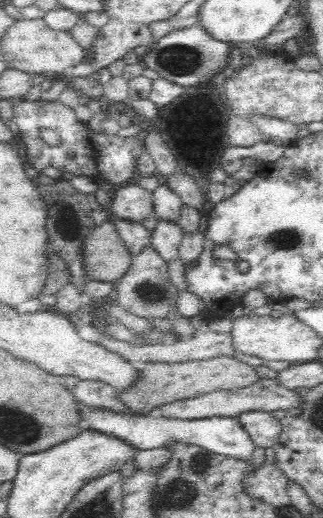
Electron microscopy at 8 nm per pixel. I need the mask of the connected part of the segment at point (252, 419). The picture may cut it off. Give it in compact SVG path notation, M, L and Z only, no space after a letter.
M251 411L238 416L238 420L256 447L273 448L279 443L281 421L276 420L272 414Z

